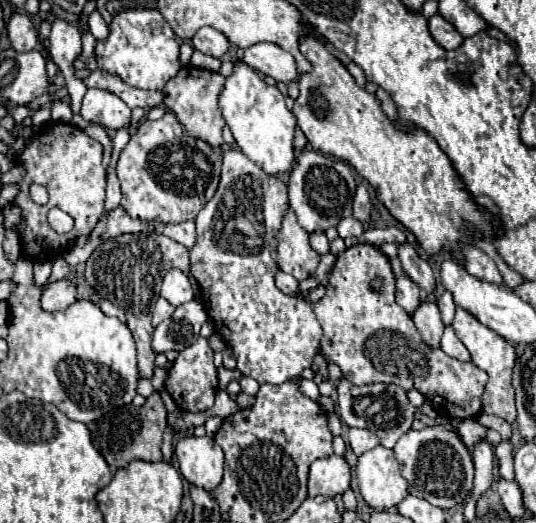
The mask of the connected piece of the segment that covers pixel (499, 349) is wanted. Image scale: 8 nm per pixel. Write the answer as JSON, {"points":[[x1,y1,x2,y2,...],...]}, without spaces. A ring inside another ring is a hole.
{"points":[[456,307,456,315,454,315,454,323,452,323,456,337,466,345,466,349,472,355,472,363,476,367,480,367,482,371,488,373,488,385,482,397,482,413,490,413,490,415,498,415,508,423,516,421,516,407,514,407,514,389,510,383,512,377,512,365,516,361,516,351,514,345,508,343,506,339,502,339,498,333,494,333,492,329,480,325,468,311]]}

